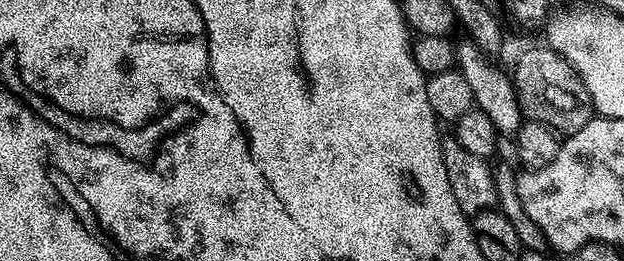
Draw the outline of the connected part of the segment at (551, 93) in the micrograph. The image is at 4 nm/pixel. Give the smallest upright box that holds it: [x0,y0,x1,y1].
[513,45,595,136]

